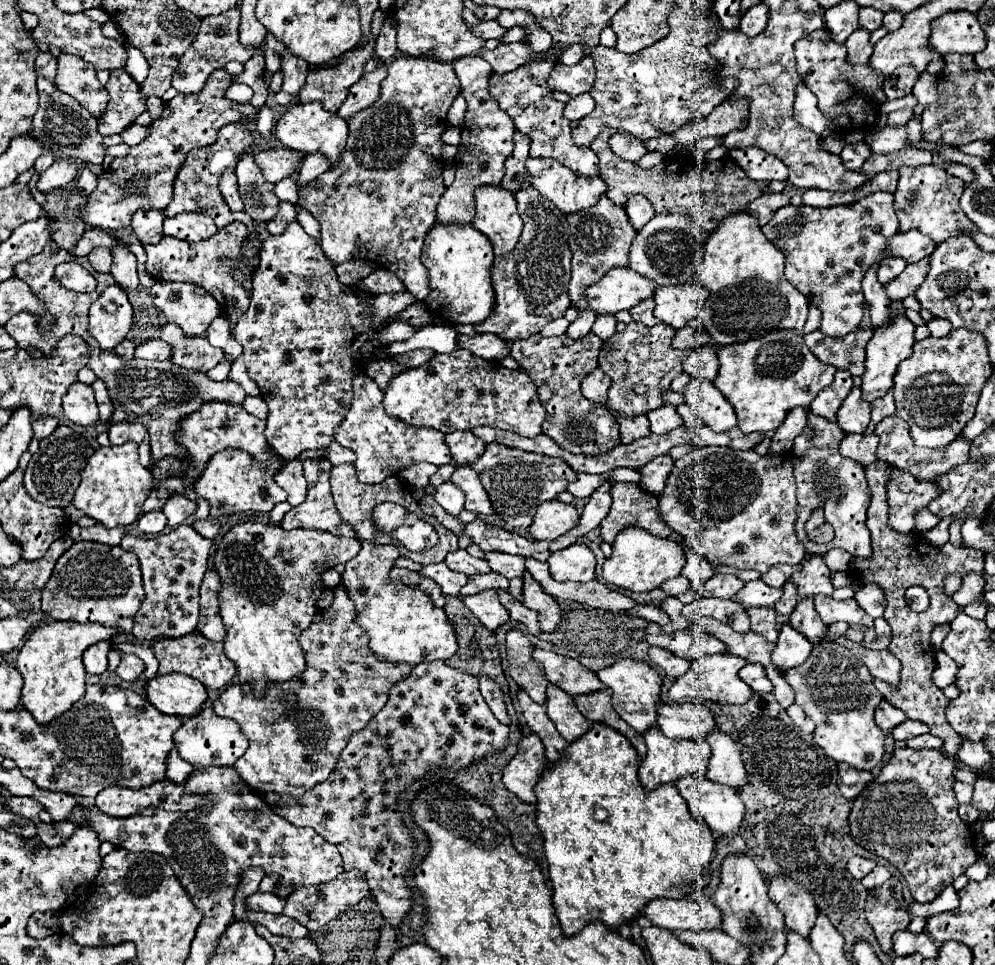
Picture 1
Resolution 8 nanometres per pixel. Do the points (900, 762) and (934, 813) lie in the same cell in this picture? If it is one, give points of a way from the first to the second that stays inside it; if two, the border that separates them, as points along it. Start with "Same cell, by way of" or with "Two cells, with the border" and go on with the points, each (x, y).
Same cell, by way of (925, 785)

